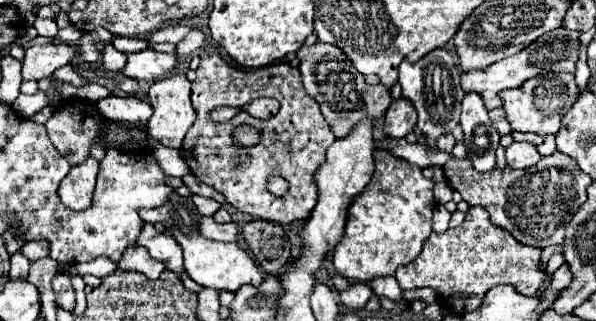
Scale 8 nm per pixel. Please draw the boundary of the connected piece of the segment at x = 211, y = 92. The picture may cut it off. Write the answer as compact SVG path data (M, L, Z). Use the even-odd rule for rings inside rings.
M201 52L201 64L197 68L197 78L193 82L193 108L197 110L197 120L183 140L181 154L189 164L191 172L203 182L223 192L227 202L261 220L271 220L279 224L291 224L295 220L307 220L315 202L317 186L313 182L315 170L323 164L327 148L335 142L331 128L323 120L319 104L305 92L299 68L285 62L251 70L239 68L225 62L217 52ZM269 96L277 98L281 108L277 116L269 120L259 120L249 116L243 106L255 98ZM221 106L235 106L237 114L227 122L213 122L209 118L211 110ZM239 124L251 124L261 130L261 142L253 148L239 148L233 144L231 132ZM279 170L289 182L289 192L285 198L275 198L267 192L267 176Z

